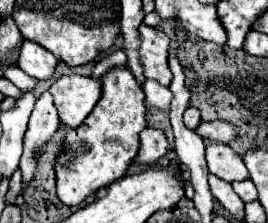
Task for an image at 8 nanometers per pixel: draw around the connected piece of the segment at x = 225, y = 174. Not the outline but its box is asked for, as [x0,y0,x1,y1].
[205,143,249,183]

